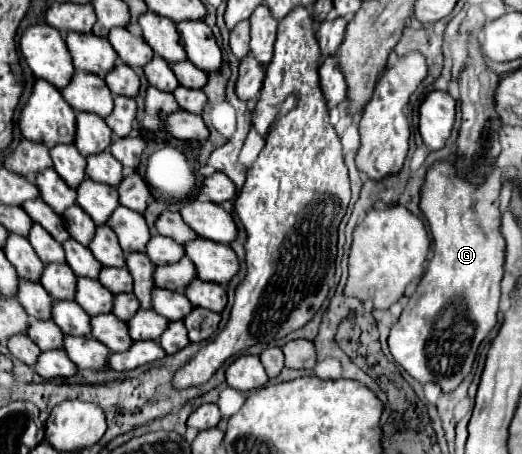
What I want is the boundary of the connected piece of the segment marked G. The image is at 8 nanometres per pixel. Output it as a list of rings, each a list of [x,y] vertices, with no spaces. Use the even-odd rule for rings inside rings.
[[[454,156],[428,166],[426,182],[420,192],[420,210],[430,224],[434,238],[434,258],[416,286],[410,302],[402,310],[398,324],[392,328],[388,346],[394,360],[418,382],[440,384],[442,392],[452,392],[468,376],[478,344],[488,336],[498,320],[500,280],[504,274],[506,242],[500,232],[500,170],[494,166],[486,172],[482,188],[470,188],[466,180],[454,180]]]

